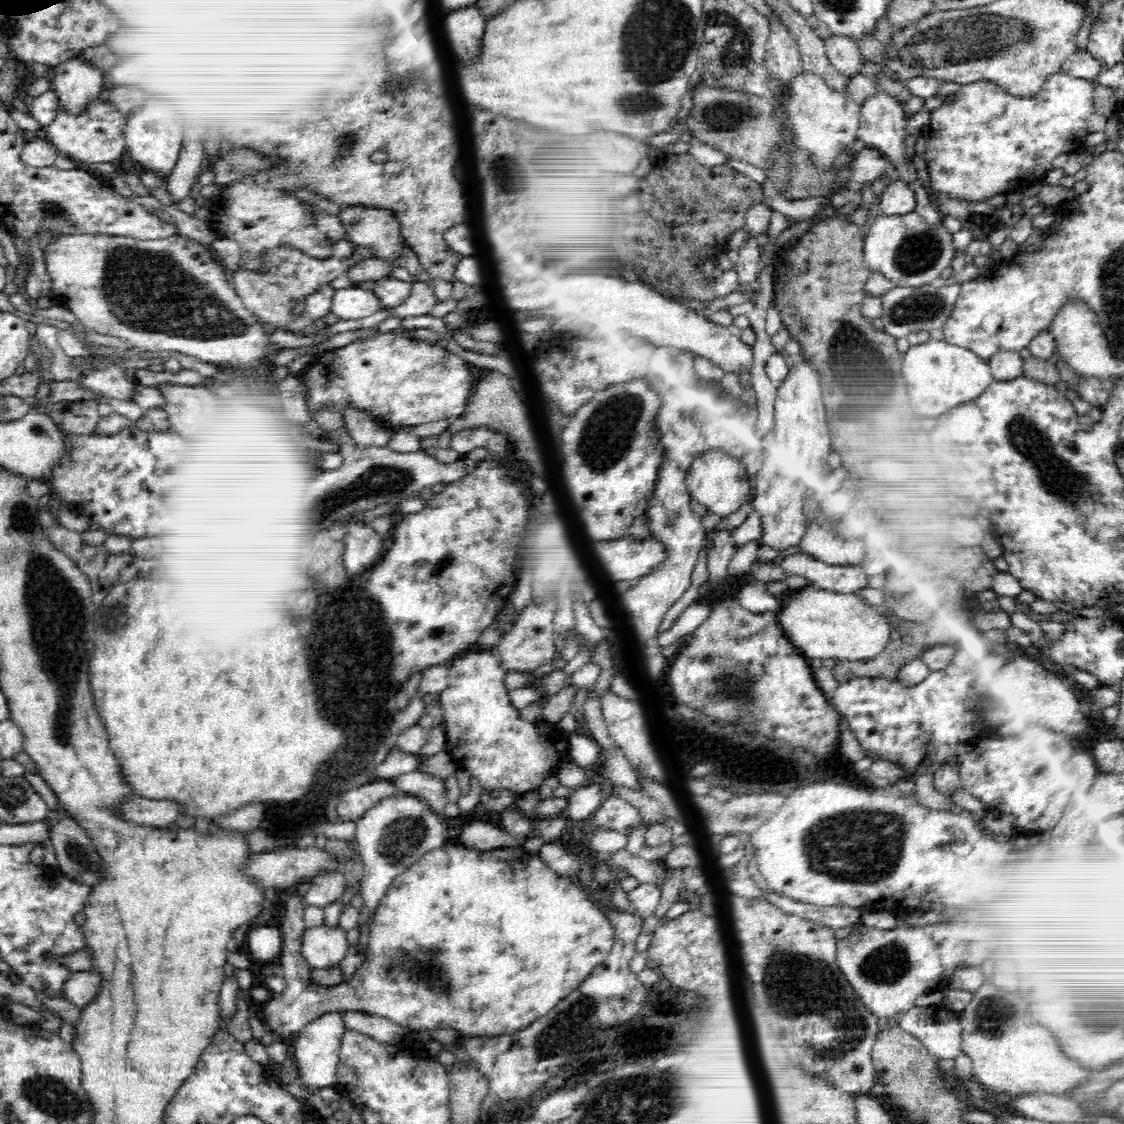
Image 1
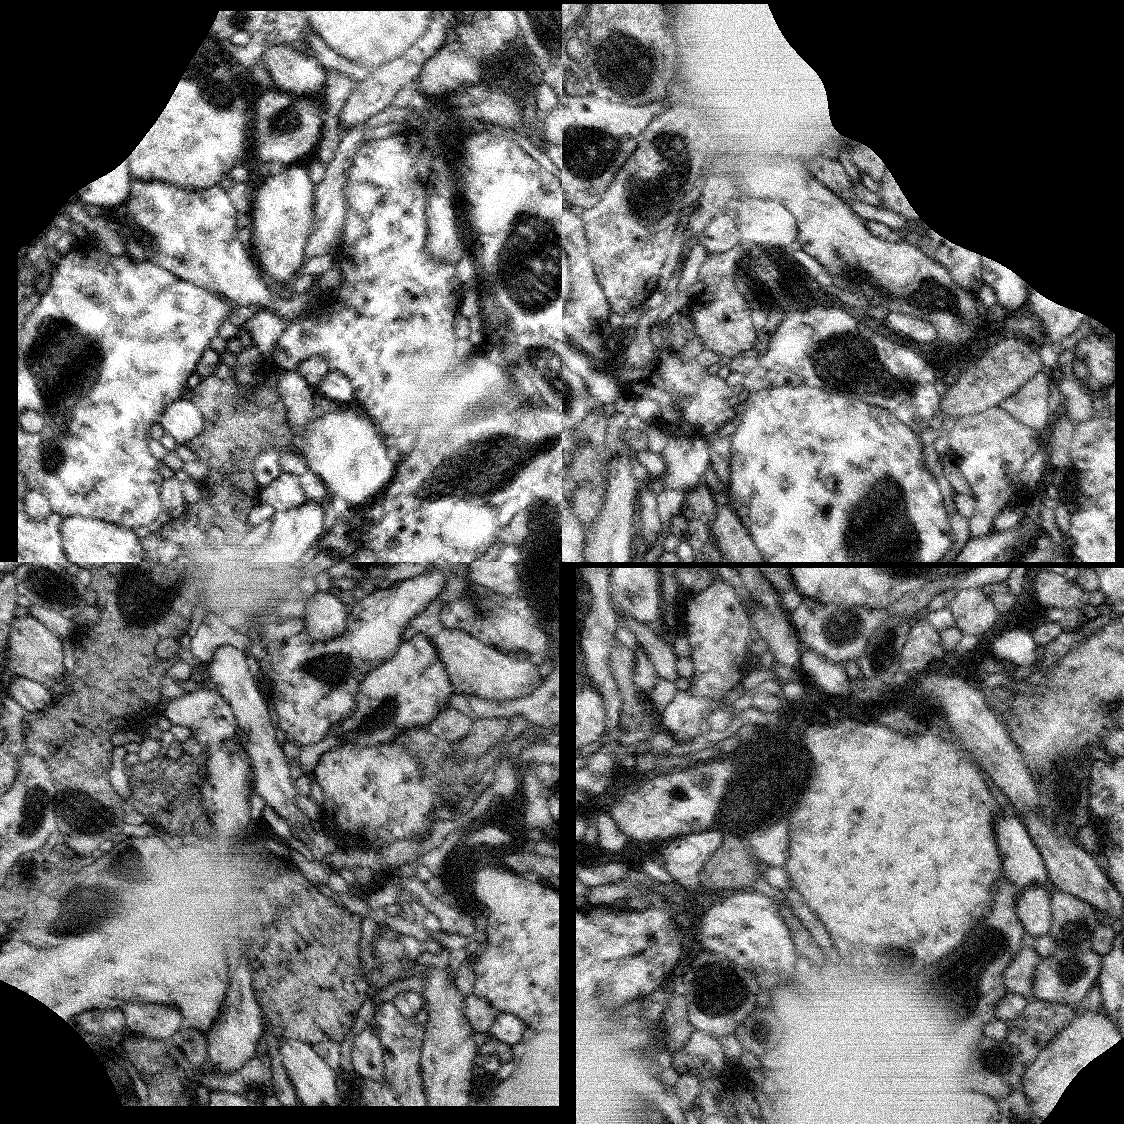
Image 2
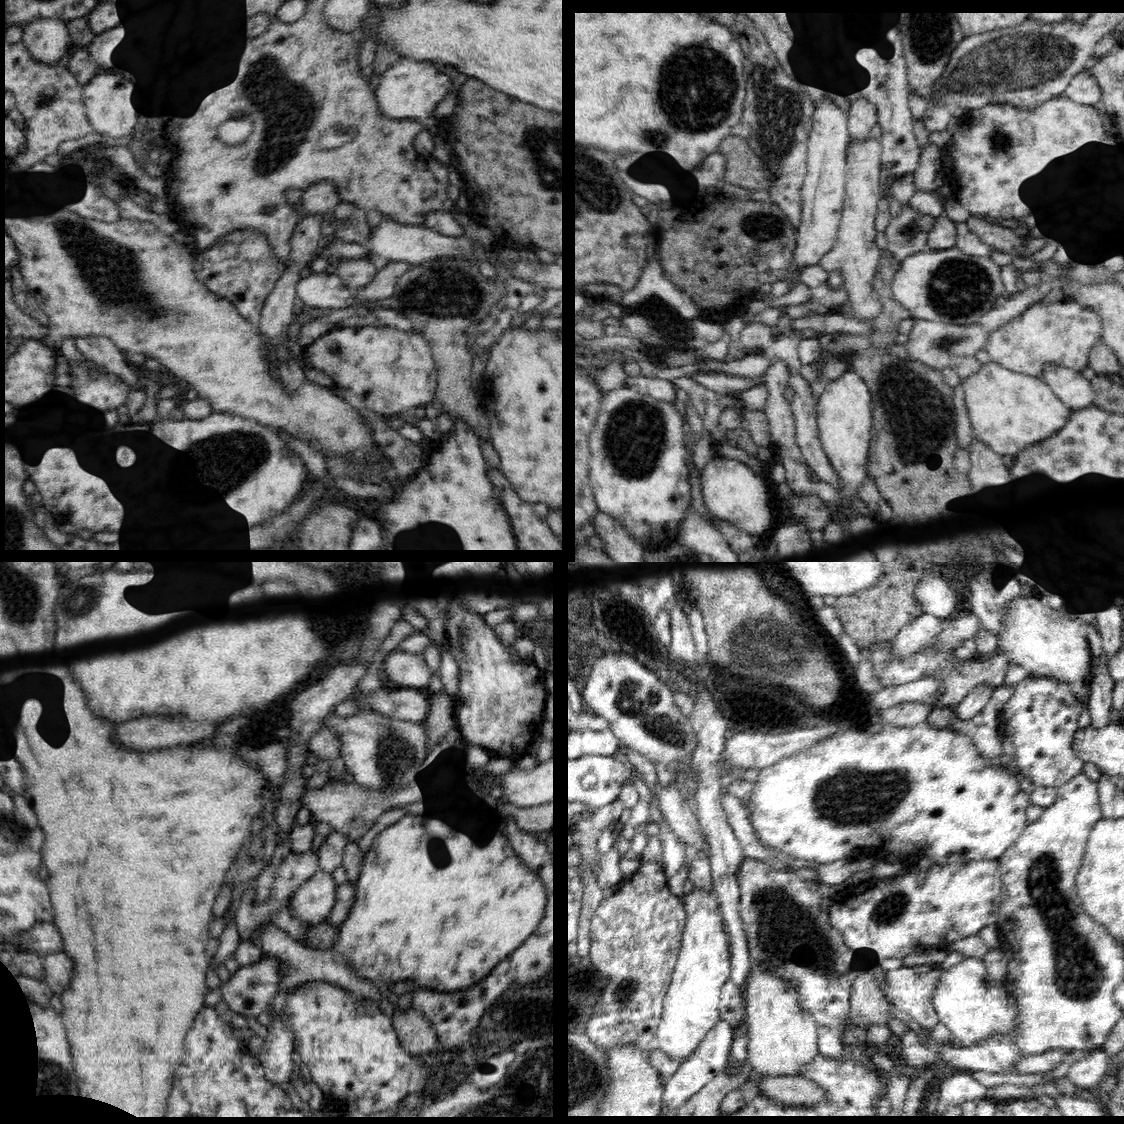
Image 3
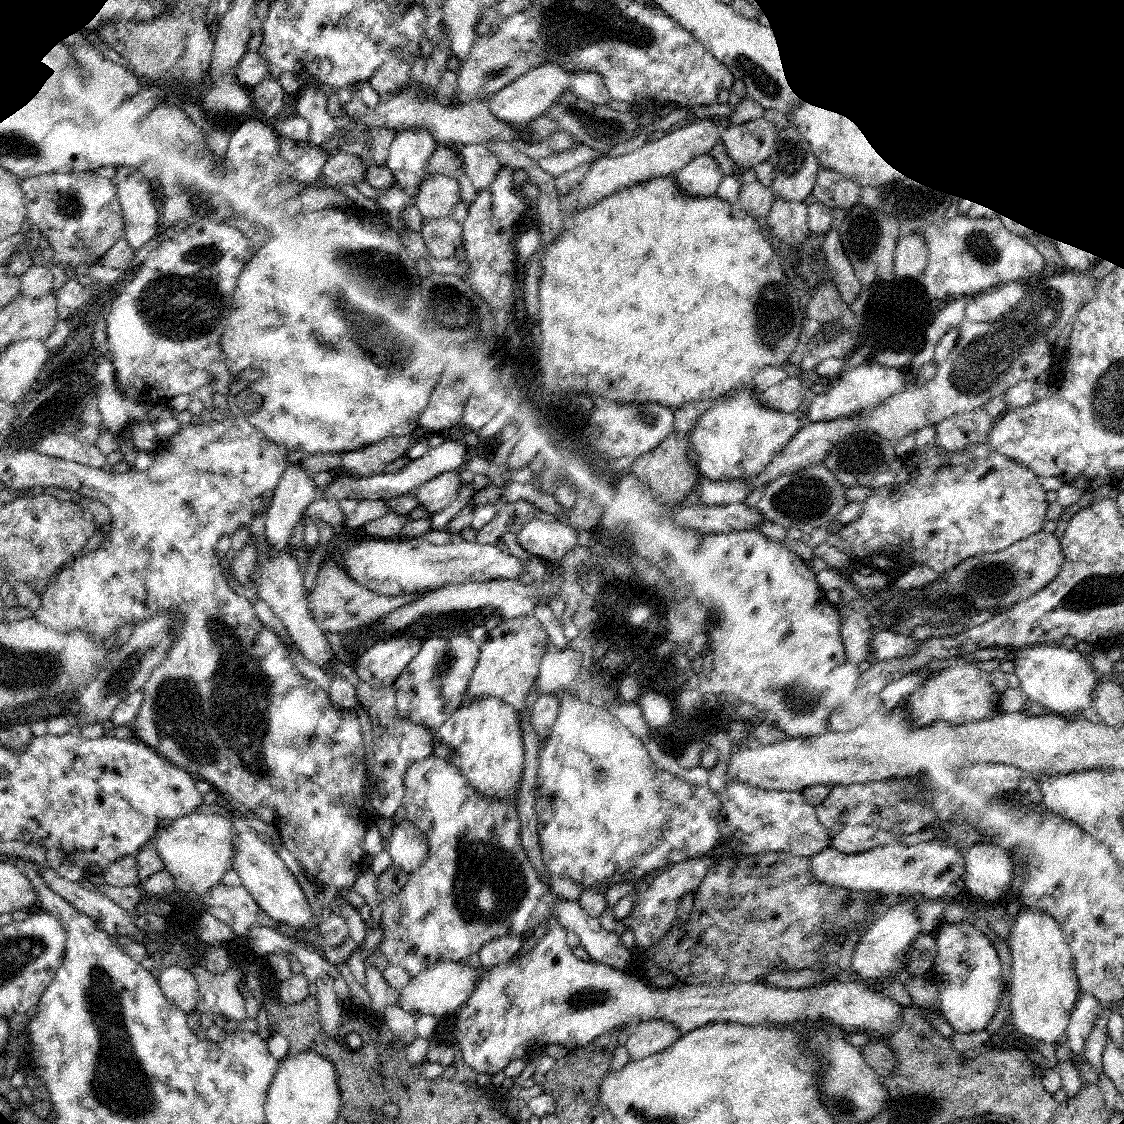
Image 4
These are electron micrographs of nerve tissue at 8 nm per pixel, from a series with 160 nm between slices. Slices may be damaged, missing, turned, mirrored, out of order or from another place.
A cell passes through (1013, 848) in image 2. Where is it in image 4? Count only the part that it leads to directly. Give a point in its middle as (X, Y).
(700, 176)

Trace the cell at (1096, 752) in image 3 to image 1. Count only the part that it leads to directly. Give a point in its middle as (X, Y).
(1115, 798)

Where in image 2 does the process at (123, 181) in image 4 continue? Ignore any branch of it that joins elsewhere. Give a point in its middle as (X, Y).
(912, 327)

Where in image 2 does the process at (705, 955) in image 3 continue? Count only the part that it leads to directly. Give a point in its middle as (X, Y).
(767, 221)

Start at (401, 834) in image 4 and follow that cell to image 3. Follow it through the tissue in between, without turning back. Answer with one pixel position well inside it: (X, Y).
(731, 491)

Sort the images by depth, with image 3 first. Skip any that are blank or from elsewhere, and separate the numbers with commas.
3, 1, 2, 4

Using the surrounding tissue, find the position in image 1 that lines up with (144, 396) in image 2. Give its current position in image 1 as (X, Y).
(1007, 527)

